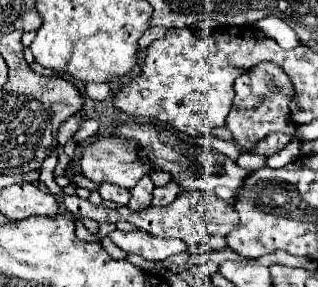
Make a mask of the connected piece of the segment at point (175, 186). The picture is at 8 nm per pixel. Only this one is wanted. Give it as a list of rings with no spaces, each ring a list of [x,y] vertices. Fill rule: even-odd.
[[[168,182],[166,186],[158,186],[156,188],[156,200],[152,202],[152,206],[146,210],[140,210],[140,212],[134,212],[126,206],[122,206],[122,208],[96,206],[90,200],[82,200],[78,196],[64,196],[64,204],[66,204],[68,212],[74,214],[74,218],[90,218],[96,222],[120,222],[120,220],[124,220],[124,222],[134,224],[138,230],[148,232],[156,238],[180,238],[188,244],[190,254],[208,254],[212,250],[228,248],[226,236],[238,226],[238,212],[234,210],[234,206],[230,206],[228,202],[218,198],[216,192],[202,192],[202,190],[194,190],[194,192],[184,190],[182,192],[178,182]]]

